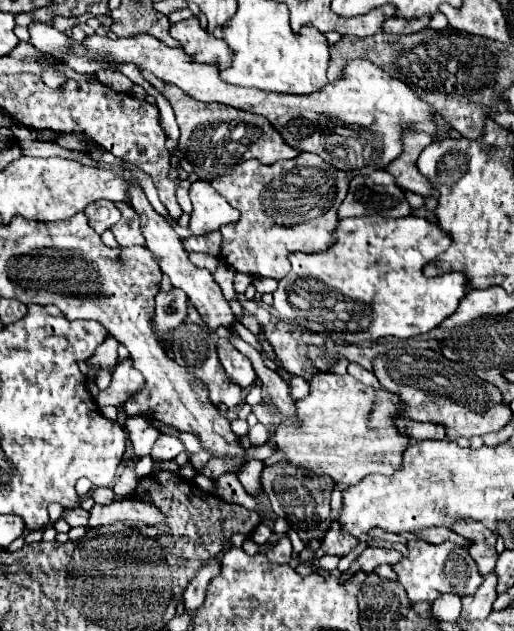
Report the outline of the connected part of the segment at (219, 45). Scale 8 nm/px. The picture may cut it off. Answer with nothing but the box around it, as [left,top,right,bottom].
[171,16,233,70]

